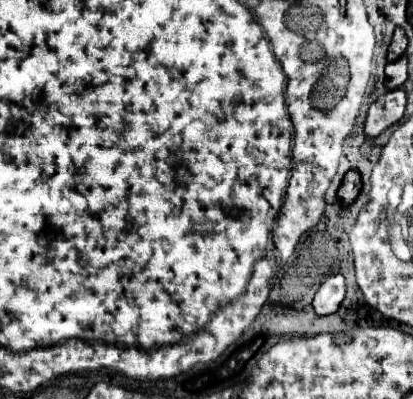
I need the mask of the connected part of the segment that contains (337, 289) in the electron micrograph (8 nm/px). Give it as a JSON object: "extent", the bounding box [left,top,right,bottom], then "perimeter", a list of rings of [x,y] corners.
{"extent":[312,275,344,315],"perimeter":[[[330,275],[314,295],[312,307],[318,315],[330,315],[330,313],[336,313],[342,299],[344,299],[344,277]]]}

